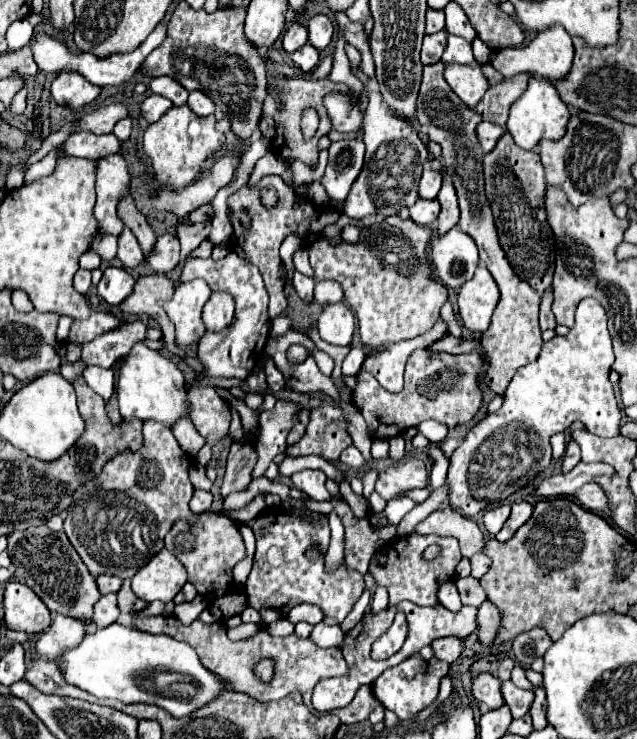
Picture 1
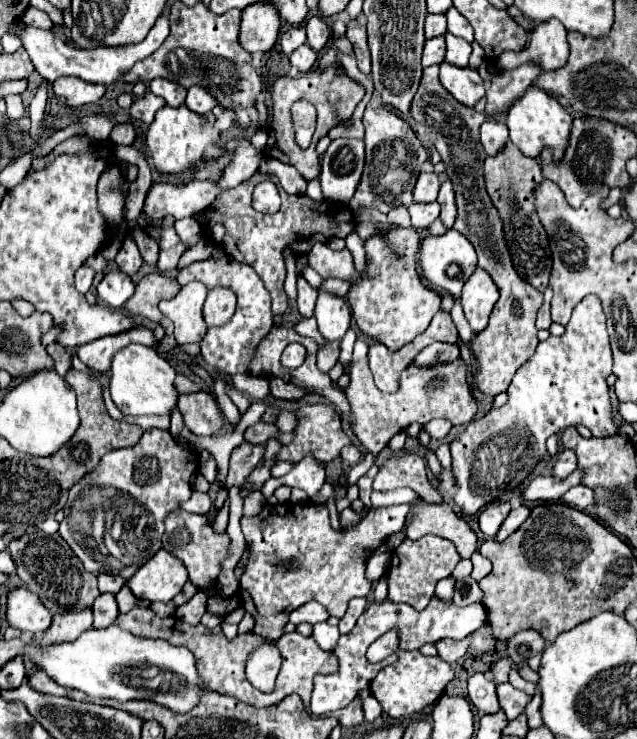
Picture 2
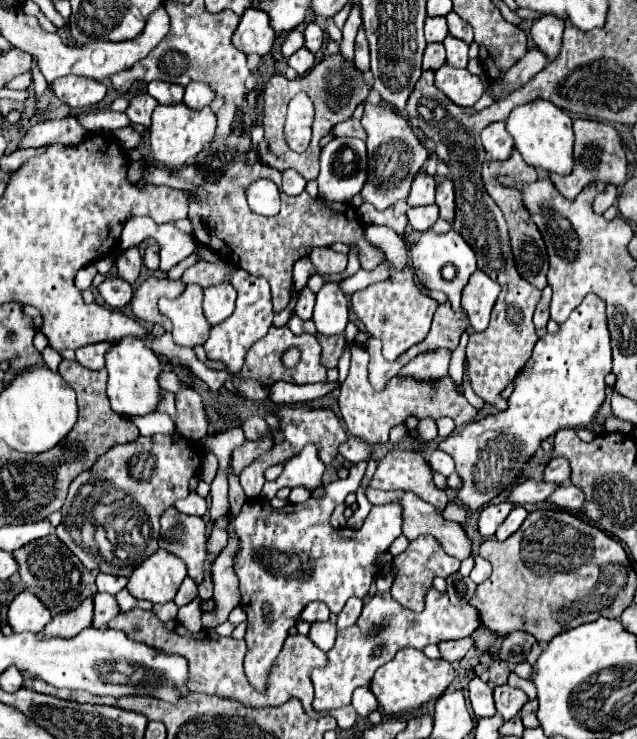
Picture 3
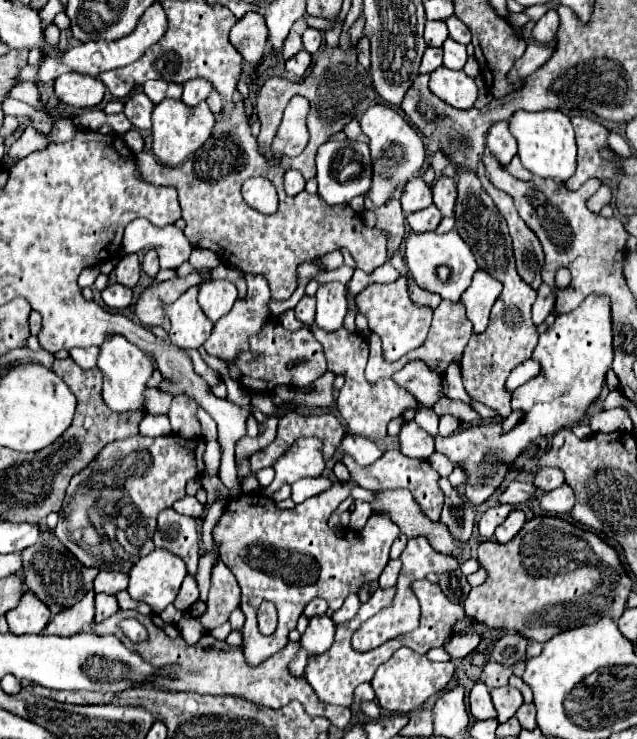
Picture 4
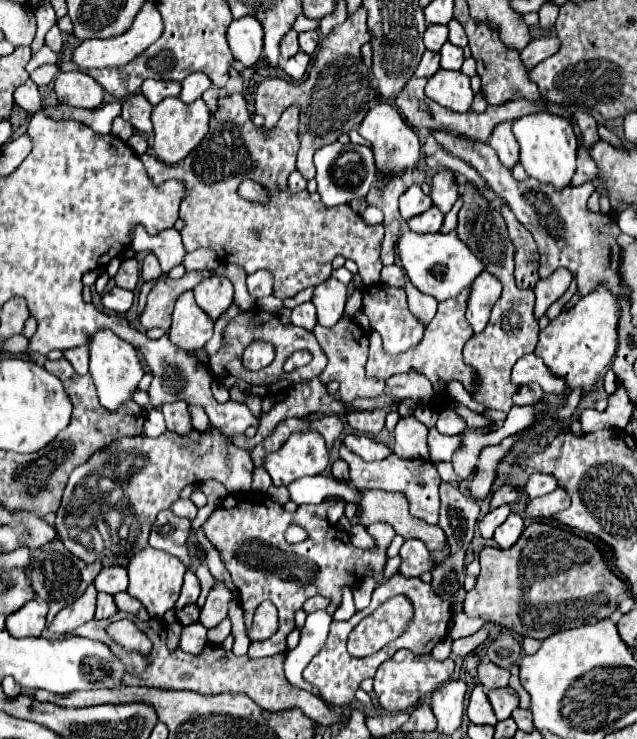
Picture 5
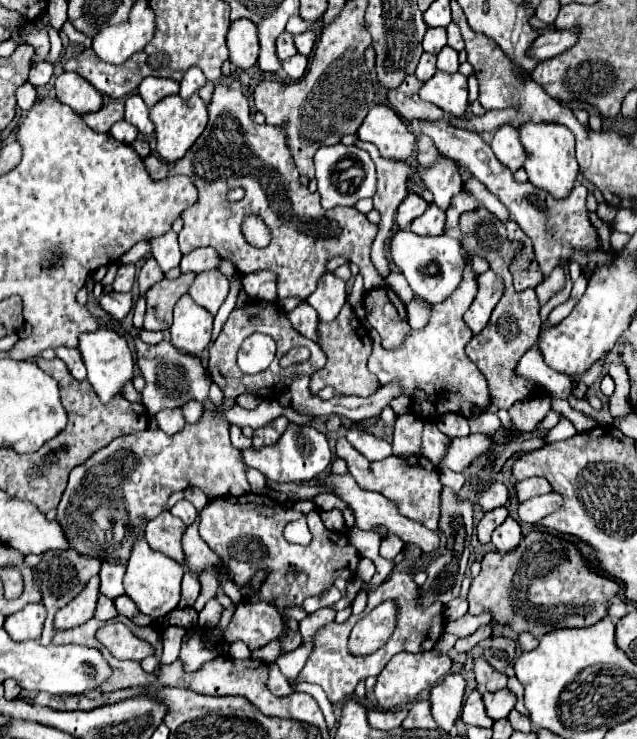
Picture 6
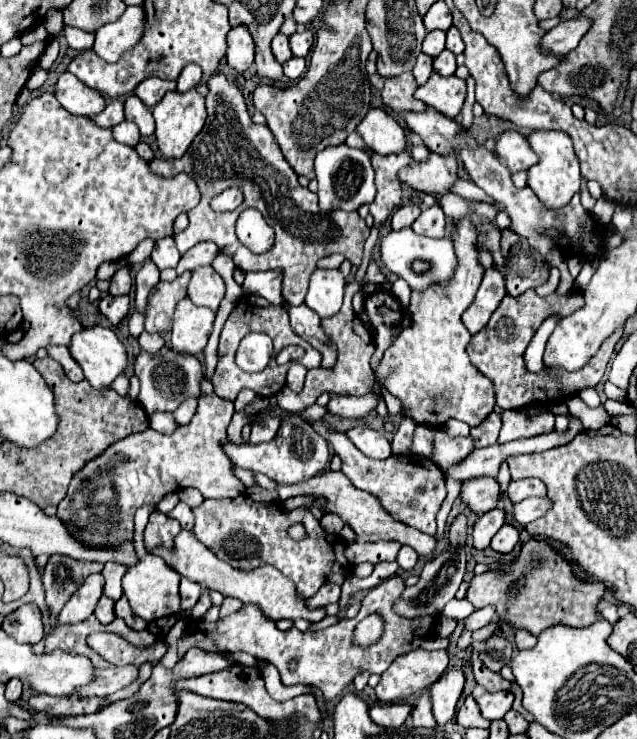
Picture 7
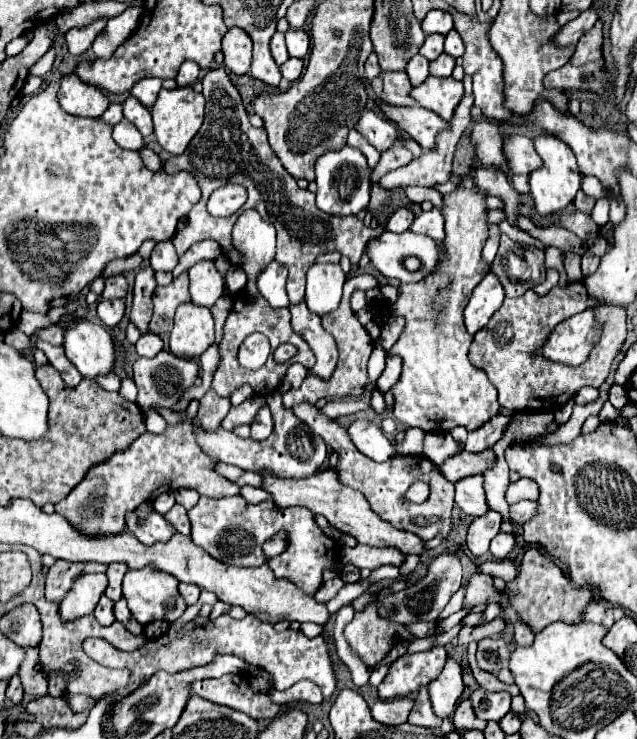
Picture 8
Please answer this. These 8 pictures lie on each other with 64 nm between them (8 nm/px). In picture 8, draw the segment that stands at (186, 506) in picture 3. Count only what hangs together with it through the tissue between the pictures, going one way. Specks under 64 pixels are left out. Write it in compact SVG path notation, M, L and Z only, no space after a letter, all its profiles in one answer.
M174 504L174 508L170 512L164 514L164 518L168 522L172 522L172 526L180 532L180 534L190 534L190 520L188 520L188 510L182 504Z

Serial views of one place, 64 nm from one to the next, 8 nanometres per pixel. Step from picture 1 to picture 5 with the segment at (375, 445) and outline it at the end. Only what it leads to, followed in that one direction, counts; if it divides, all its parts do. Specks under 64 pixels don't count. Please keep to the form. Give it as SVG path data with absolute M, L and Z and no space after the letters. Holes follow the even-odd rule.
M240 492L228 494L206 520L206 538L220 550L222 562L230 572L234 586L238 588L246 626L252 622L254 610L260 606L260 602L270 600L278 608L278 632L268 640L250 642L250 658L266 658L286 650L286 636L294 630L294 614L308 598L324 596L338 606L342 602L342 588L354 586L358 582L358 574L360 578L364 578L368 568L374 576L384 570L384 564L388 560L386 550L396 532L392 532L392 526L384 522L370 524L366 530L376 542L374 548L356 548L348 540L350 534L330 526L326 518L328 508L338 504L338 500L340 496L326 496L320 504L302 504L296 512L286 512L280 504L270 500L268 494ZM290 524L298 524L300 528L304 528L308 532L308 538L298 544L286 542L284 534Z

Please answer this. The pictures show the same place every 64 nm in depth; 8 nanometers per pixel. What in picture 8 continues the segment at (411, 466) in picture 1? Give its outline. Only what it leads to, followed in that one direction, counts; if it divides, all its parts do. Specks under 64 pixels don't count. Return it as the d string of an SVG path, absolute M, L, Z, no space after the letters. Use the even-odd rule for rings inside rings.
M298 404L292 408L292 412L304 422L308 424L316 434L320 434L324 438L324 442L328 446L332 446L332 450L338 452L340 456L340 462L338 462L338 476L340 480L362 492L372 510L378 512L384 520L388 520L392 526L400 528L400 530L408 530L408 532L416 532L422 540L432 540L438 532L448 532L450 528L450 512L452 512L452 506L454 506L454 500L452 500L452 484L448 480L444 480L444 476L440 476L440 470L434 462L430 462L428 458L424 456L392 456L392 460L386 460L386 462L380 462L376 464L374 460L368 460L366 456L360 456L360 452L356 452L348 432L336 422L336 420L330 420L326 418L316 406L310 406L310 404ZM414 482L426 482L430 486L430 496L426 502L422 504L412 504L410 500L404 500L404 492L414 484ZM432 516L442 516L442 524L426 524L426 526L418 526L414 524L414 518L426 518L430 520Z

